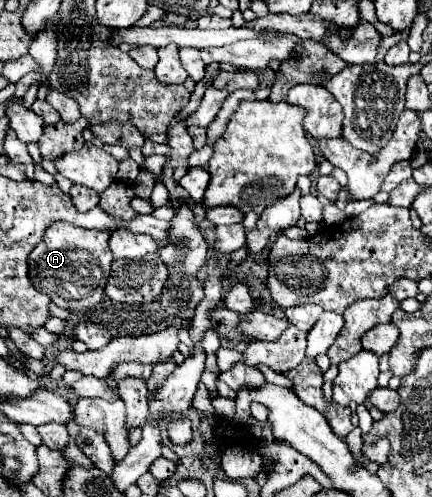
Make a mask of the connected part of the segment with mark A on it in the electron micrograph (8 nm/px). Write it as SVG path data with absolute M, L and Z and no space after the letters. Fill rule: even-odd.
M53 223L45 231L41 243L29 255L29 275L33 285L47 293L59 307L71 311L87 311L103 299L103 287L109 277L111 259L113 255L109 253L107 233L79 229L67 223Z

